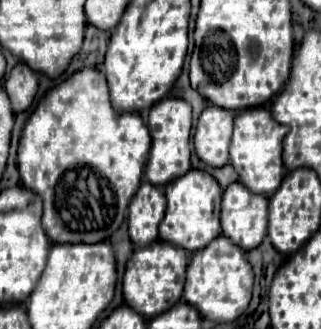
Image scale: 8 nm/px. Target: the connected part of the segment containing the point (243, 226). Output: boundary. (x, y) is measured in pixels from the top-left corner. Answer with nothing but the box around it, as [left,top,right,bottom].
[222,183,266,251]

